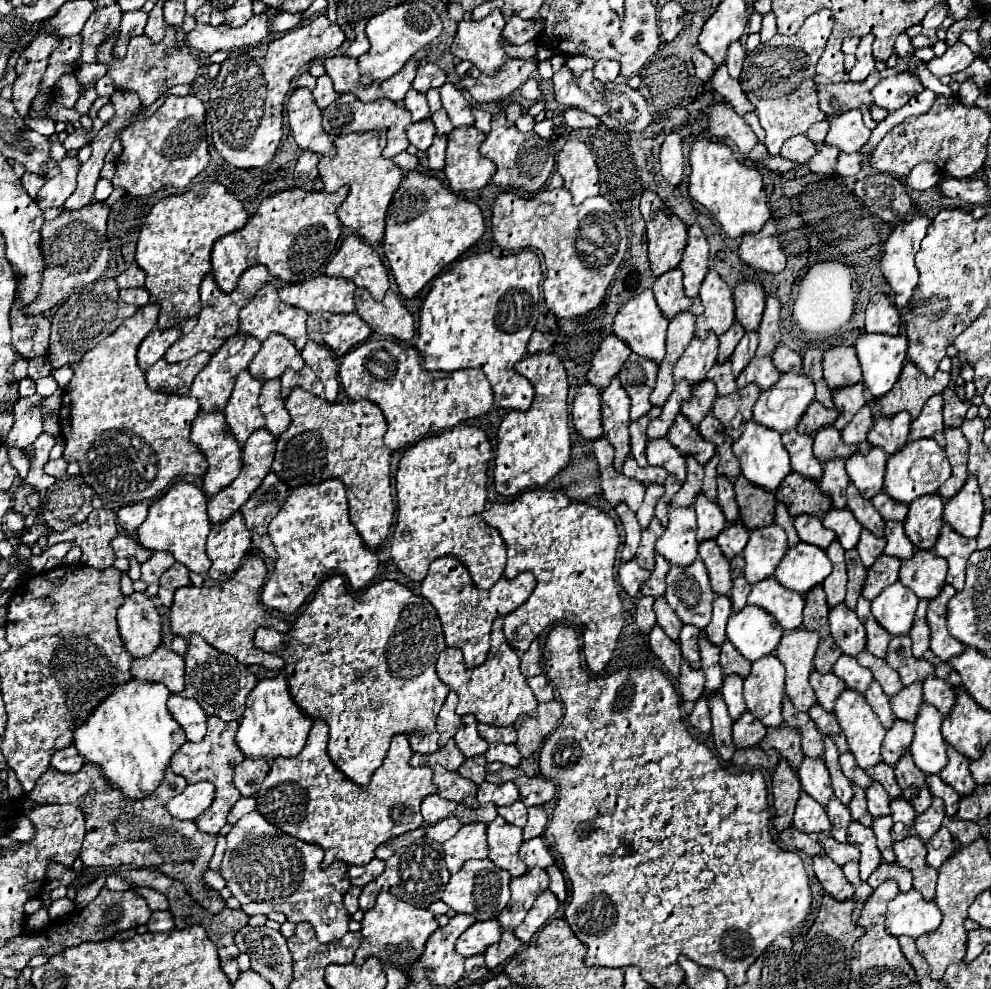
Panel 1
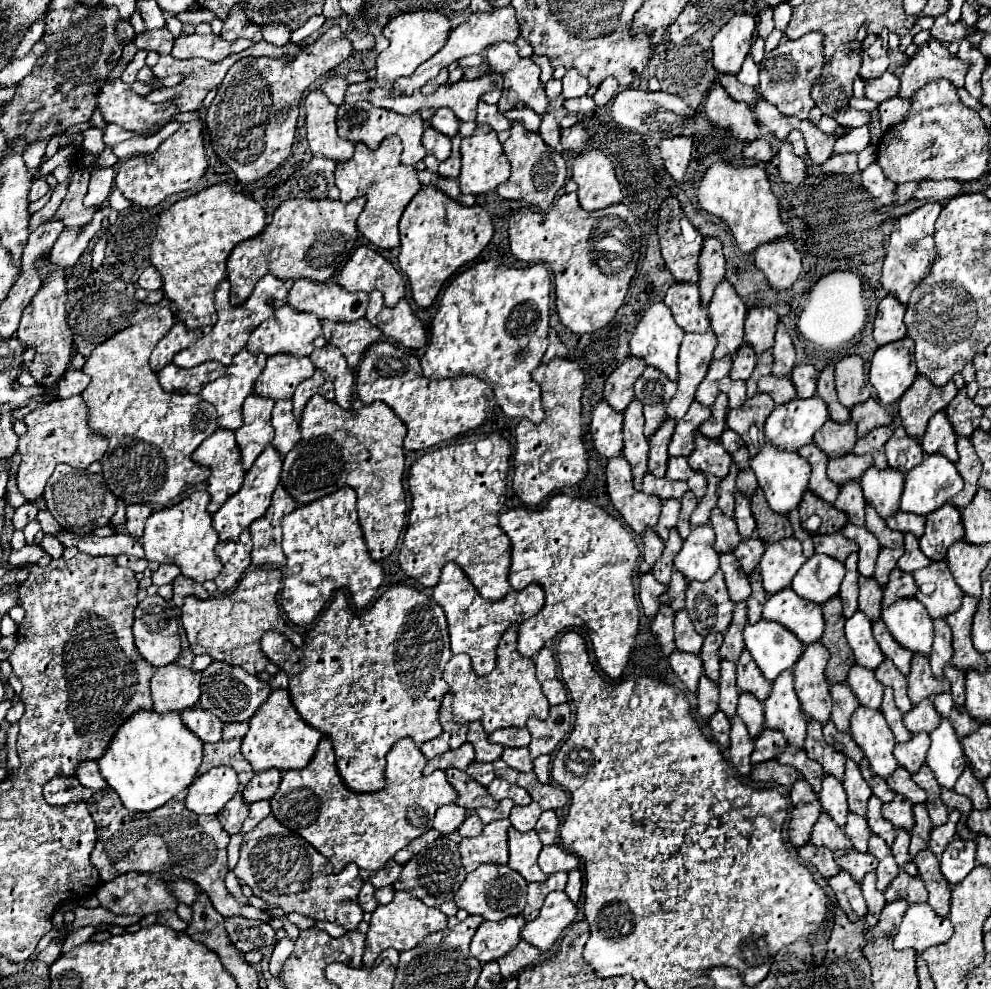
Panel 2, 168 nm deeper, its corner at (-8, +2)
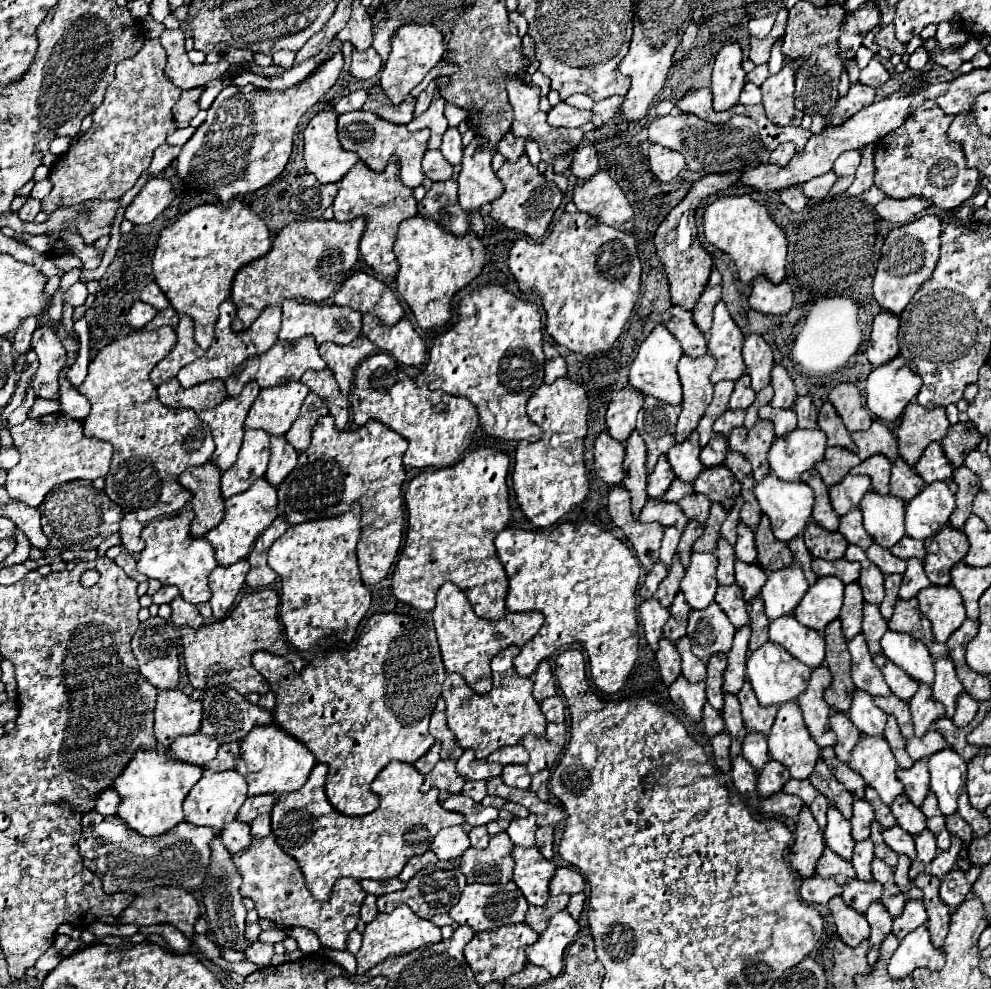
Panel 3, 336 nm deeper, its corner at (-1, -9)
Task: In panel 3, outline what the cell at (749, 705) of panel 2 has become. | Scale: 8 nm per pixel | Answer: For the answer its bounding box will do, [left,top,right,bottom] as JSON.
[742,733,770,773]

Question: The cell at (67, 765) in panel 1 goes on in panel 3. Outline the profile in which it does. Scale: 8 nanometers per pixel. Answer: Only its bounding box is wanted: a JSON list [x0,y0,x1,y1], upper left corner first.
[96,789,120,815]

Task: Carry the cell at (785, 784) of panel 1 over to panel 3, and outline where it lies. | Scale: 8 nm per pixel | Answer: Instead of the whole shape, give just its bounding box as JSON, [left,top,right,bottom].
[790,807,826,879]

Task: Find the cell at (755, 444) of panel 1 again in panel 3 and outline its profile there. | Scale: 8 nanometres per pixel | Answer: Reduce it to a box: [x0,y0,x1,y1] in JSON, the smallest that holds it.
[754,475,814,543]

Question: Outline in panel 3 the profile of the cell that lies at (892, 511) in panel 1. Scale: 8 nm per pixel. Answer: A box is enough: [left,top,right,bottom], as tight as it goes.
[892,537,926,561]

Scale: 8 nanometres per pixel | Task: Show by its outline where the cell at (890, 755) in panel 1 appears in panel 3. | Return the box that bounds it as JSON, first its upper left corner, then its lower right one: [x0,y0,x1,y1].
[896,759,930,807]

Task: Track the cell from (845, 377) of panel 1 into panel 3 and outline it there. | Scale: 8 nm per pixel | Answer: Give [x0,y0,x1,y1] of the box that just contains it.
[828,383,874,433]

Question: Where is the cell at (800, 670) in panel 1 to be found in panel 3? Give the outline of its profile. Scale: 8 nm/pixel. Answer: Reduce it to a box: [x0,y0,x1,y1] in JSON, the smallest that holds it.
[798,667,836,747]

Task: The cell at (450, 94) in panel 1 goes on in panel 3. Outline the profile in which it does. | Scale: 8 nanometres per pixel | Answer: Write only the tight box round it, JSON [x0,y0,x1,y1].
[498,133,524,161]

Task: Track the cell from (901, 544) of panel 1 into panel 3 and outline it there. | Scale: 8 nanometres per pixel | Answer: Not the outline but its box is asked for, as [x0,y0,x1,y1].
[900,559,930,599]

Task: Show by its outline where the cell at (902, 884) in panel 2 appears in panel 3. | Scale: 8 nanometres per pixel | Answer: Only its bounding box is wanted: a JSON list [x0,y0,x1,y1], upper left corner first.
[892,899,928,939]

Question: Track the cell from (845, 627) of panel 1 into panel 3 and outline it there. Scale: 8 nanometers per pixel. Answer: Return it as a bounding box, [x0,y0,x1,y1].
[848,633,892,697]

